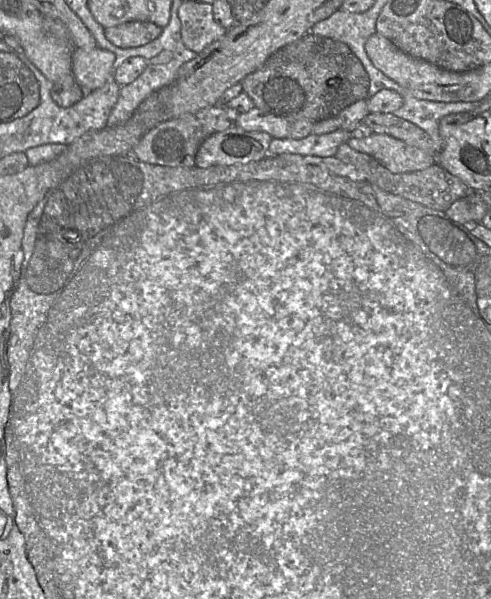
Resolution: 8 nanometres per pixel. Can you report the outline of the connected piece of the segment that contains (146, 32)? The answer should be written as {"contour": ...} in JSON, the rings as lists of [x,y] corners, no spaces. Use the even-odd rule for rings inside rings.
{"contour":[[[130,21],[105,28],[106,38],[120,48],[146,45],[158,38],[163,28],[149,21]]]}

